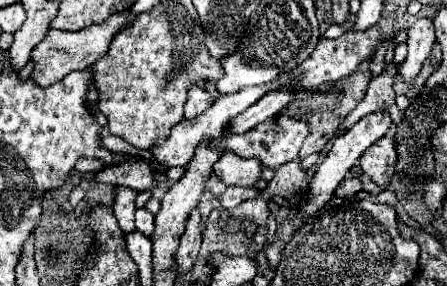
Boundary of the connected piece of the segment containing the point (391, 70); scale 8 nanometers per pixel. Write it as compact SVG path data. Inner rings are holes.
M391 61L385 65L381 75L371 79L369 91L359 103L359 111L363 113L363 117L373 111L385 111L387 115L391 115L393 123L401 123L405 119L405 113L395 103L395 91L393 91L395 75L397 75L397 65Z

